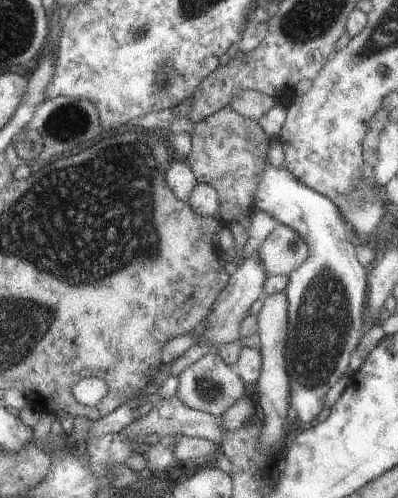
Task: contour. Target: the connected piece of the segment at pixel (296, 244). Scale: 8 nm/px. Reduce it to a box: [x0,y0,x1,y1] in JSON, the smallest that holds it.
[257,226,309,276]

